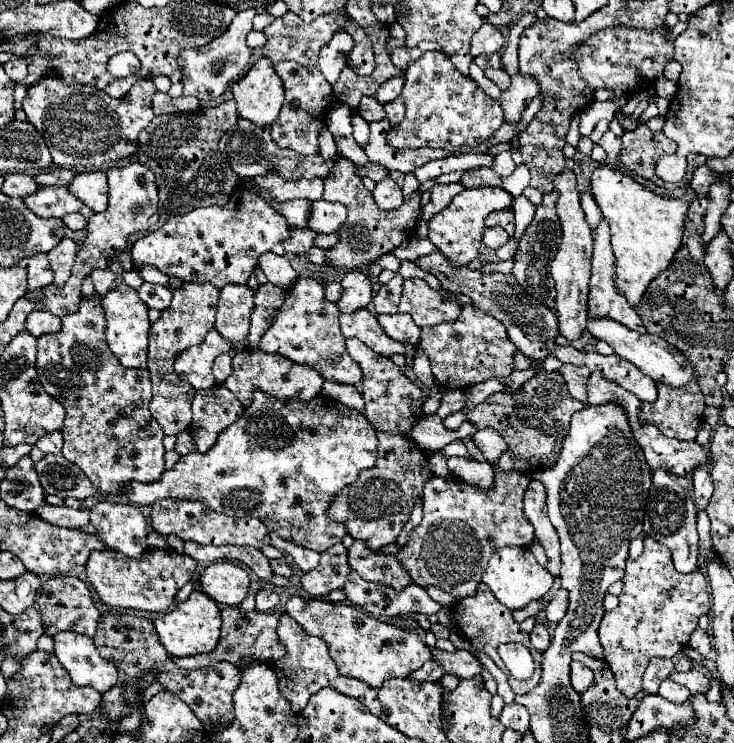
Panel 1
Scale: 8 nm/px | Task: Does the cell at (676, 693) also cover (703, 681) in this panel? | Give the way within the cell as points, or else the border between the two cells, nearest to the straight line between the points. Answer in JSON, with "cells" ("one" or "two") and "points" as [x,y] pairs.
{"cells":"two","points":[[671,678],[676,683],[679,683],[680,685],[687,687],[688,691],[690,691],[691,693],[691,696]]}

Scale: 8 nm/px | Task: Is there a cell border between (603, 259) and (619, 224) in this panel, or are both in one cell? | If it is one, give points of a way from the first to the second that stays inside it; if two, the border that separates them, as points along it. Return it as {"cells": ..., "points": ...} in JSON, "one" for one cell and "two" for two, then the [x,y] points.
{"cells":"two","points":[[603,220],[607,221],[607,228],[610,230],[610,243],[615,257],[613,266],[615,273],[614,285],[622,294]]}

